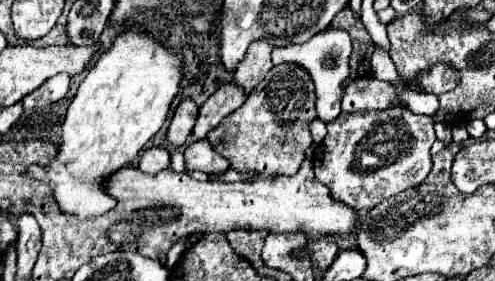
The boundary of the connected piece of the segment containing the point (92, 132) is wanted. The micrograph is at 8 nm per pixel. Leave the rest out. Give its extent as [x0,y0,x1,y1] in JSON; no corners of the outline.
[30,28,184,218]

